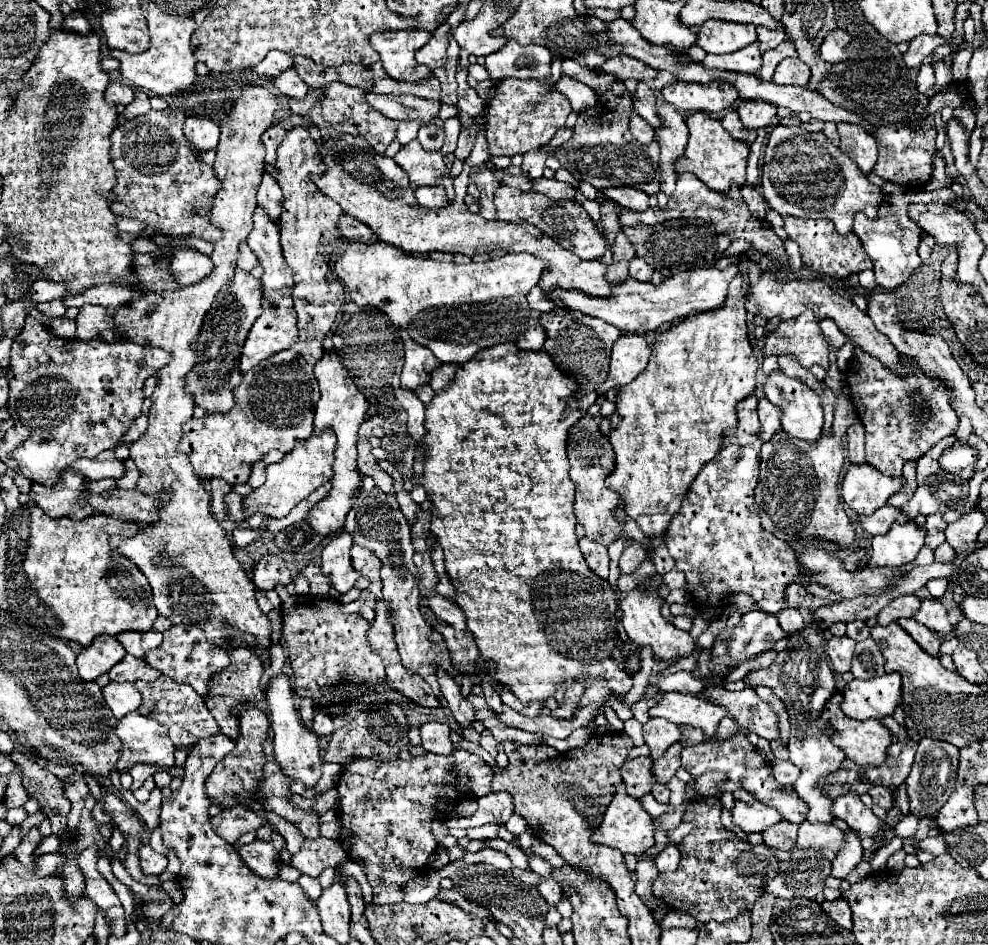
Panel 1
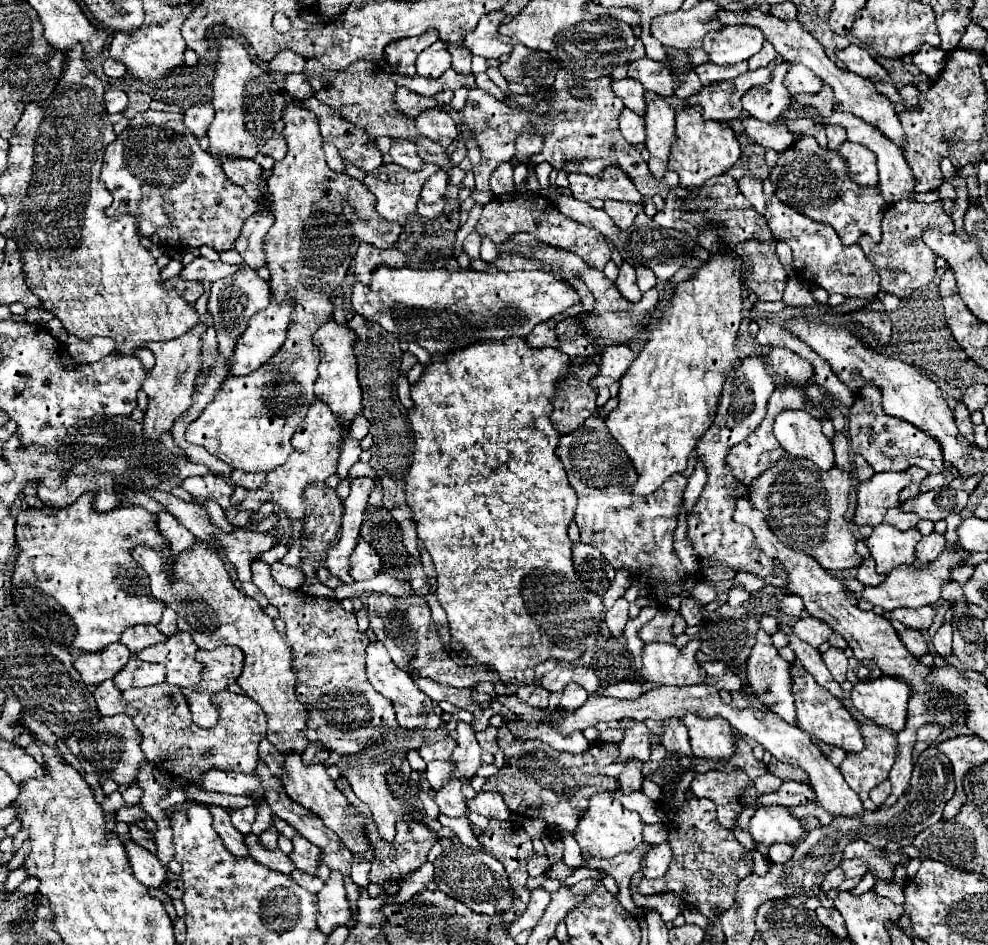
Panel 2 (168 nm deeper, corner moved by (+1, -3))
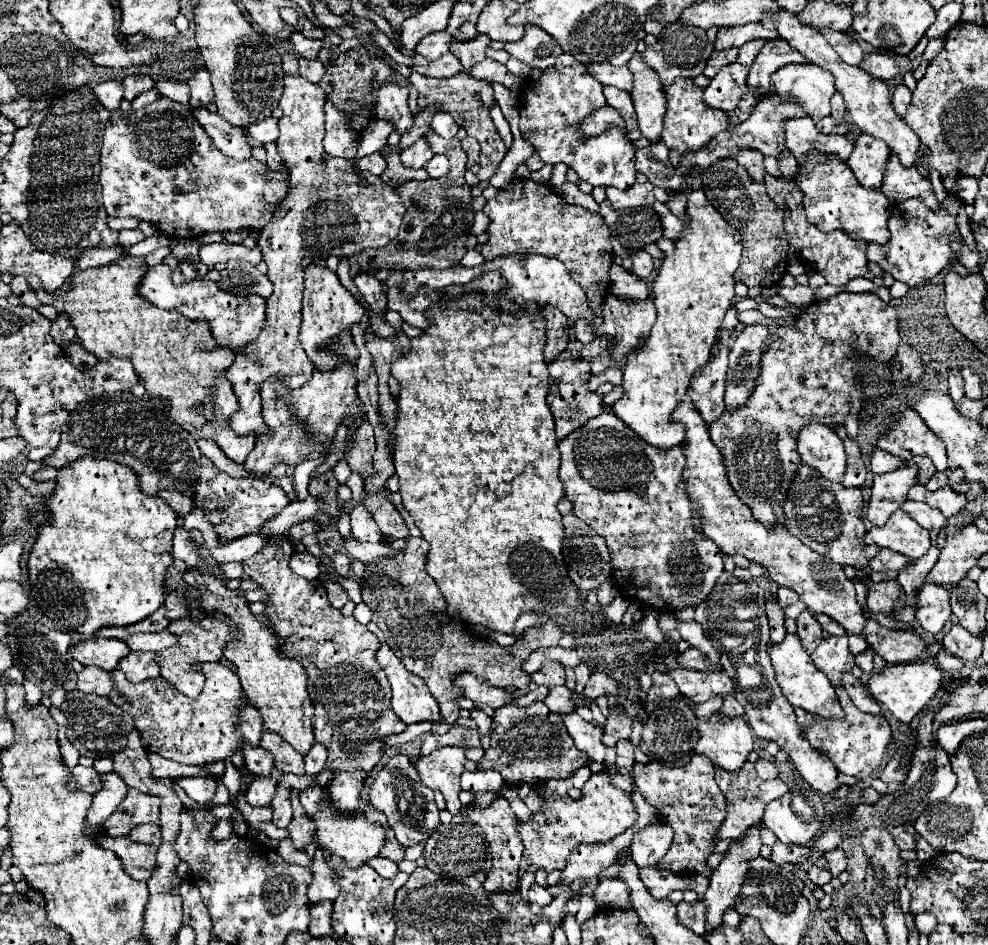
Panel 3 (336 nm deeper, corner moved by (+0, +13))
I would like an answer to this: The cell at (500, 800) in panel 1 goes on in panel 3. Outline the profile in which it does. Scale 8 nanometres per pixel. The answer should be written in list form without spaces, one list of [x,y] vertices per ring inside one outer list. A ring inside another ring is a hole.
[[[475,770],[461,774],[461,788],[473,794],[479,792],[499,792],[503,786],[503,778],[495,770]]]

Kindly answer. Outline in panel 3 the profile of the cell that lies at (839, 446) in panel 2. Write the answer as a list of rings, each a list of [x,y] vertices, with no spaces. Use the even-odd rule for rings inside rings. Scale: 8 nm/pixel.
[[[847,438],[845,440],[845,452],[847,452],[847,472],[845,472],[845,478],[843,478],[841,484],[845,484],[847,488],[865,486],[867,470],[865,470],[865,464],[861,460],[861,450],[859,450],[857,442]]]

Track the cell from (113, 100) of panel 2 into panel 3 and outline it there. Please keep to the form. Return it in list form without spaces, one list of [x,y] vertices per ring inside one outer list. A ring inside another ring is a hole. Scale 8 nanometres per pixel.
[[[103,82],[103,84],[95,86],[93,92],[95,92],[97,100],[101,102],[101,106],[107,108],[109,112],[117,110],[121,100],[123,100],[123,86],[121,86],[121,82]]]

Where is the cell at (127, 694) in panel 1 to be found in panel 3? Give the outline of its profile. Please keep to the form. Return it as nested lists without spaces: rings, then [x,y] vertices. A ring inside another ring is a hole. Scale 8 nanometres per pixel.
[[[85,666],[83,672],[77,676],[77,690],[81,692],[93,692],[97,696],[107,696],[113,688],[113,682],[109,680],[109,672],[99,670],[97,666]]]

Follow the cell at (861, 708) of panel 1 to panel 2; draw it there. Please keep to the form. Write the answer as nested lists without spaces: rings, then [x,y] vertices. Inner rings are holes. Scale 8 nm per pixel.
[[[888,674],[872,682],[856,684],[850,694],[854,708],[862,716],[892,732],[900,732],[904,728],[908,696],[908,682],[904,678]]]

